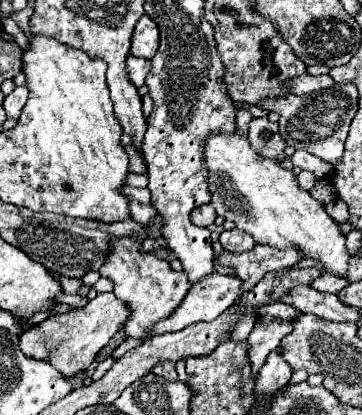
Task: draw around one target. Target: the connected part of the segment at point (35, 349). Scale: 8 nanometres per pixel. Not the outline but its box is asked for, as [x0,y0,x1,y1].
[20,294,130,376]

